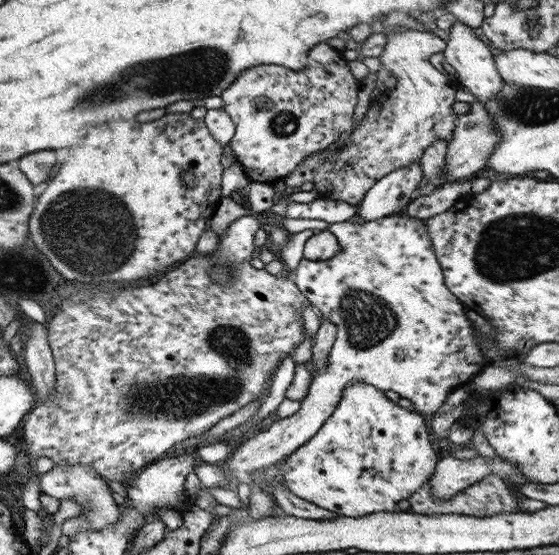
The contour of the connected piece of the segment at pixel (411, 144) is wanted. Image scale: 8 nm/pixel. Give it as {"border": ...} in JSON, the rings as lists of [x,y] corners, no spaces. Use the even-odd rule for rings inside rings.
{"border":[[[390,26],[392,32],[384,33],[384,44],[378,60],[380,66],[392,74],[396,79],[394,89],[387,89],[379,95],[374,103],[368,108],[360,123],[348,136],[348,139],[340,146],[332,150],[324,149],[310,153],[304,157],[299,165],[294,167],[290,174],[282,179],[286,186],[300,186],[304,182],[312,182],[313,190],[318,192],[317,198],[324,200],[342,200],[348,204],[356,205],[364,197],[364,193],[385,174],[404,168],[412,162],[419,162],[424,149],[428,148],[436,140],[444,140],[446,145],[452,140],[452,132],[456,125],[456,116],[452,111],[456,84],[448,76],[444,76],[429,62],[429,56],[445,49],[445,40],[432,32],[422,32],[404,28],[403,26]]]}

